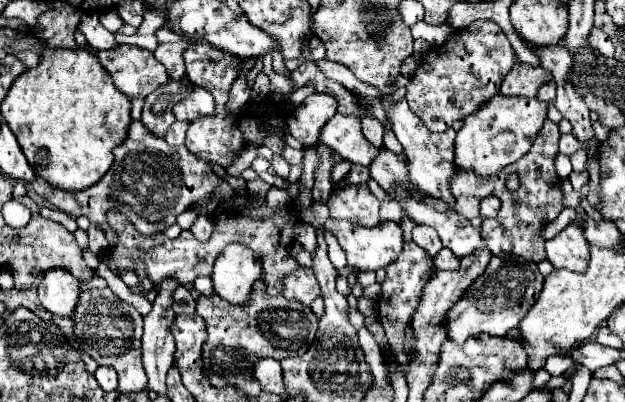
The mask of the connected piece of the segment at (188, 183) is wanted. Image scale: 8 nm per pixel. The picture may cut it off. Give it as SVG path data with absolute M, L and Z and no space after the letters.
M133 122L125 142L115 148L113 166L99 184L87 188L87 192L63 192L51 188L45 180L35 180L33 190L65 214L87 216L105 232L111 246L113 238L109 236L113 236L113 232L107 224L107 210L119 210L137 226L137 230L157 234L175 224L175 218L181 212L197 206L199 200L209 198L219 182L221 178L211 172L207 162L199 160L193 152L187 152L185 146L169 146L163 138L151 134L141 122Z

